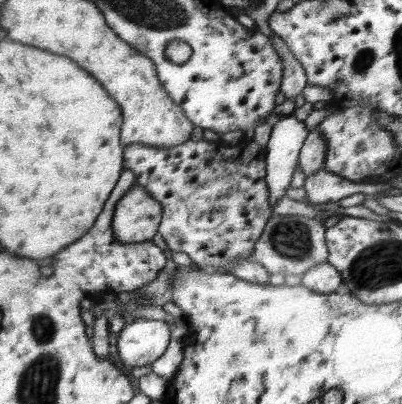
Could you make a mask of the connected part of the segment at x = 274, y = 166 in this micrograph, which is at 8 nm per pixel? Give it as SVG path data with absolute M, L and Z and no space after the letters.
M286 113L272 126L266 145L266 183L269 189L269 207L286 194L291 177L298 165L301 147L309 130L293 114Z

